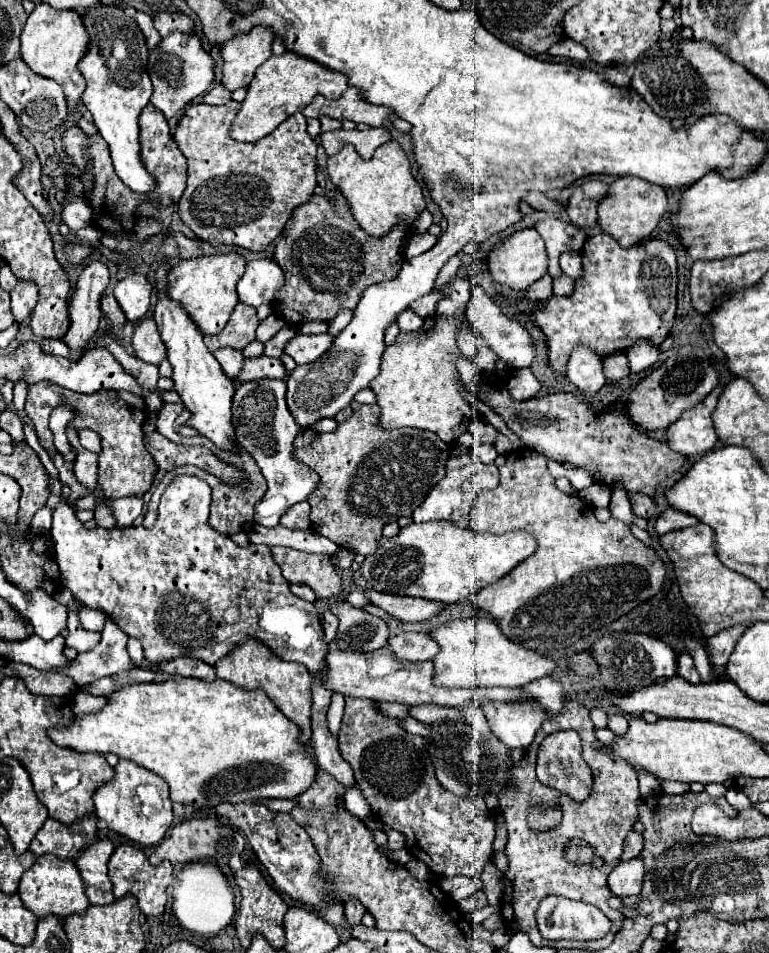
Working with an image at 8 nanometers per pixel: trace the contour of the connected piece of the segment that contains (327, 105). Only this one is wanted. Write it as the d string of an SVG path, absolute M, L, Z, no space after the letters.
M350 86L340 98L336 100L328 100L324 96L316 96L312 100L312 104L308 104L302 114L306 118L318 118L320 114L328 114L332 118L348 118L352 122L366 122L368 126L382 126L388 122L388 118L394 114L392 108L388 106L376 106L370 104L364 94L360 92L360 88Z

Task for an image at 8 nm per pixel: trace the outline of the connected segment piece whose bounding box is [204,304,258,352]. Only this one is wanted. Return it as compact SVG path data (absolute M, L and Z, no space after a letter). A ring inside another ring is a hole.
M238 304L234 308L232 318L228 320L226 328L222 330L222 334L204 336L204 342L210 352L216 352L226 346L244 350L244 346L248 346L256 338L256 328L258 328L256 308L252 308L248 304Z

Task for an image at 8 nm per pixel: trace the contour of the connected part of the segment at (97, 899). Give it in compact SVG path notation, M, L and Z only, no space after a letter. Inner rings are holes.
M88 886L88 888L86 888L86 896L88 896L90 904L100 904L100 906L104 906L104 904L114 902L114 894L112 894L112 892L102 892L102 890L94 888L94 886Z

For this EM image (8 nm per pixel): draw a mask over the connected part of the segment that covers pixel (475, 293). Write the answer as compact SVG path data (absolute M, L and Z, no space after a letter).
M476 284L472 288L472 298L468 302L468 320L472 324L472 328L486 338L488 346L510 366L510 368L526 368L530 366L530 362L536 356L536 344L532 340L532 334L520 326L516 320L508 318L502 314L502 310L498 308L498 304Z

